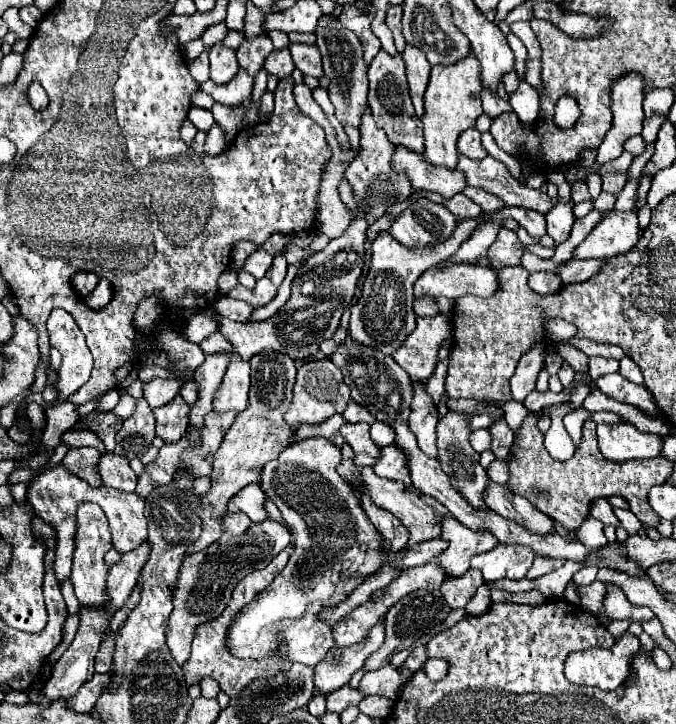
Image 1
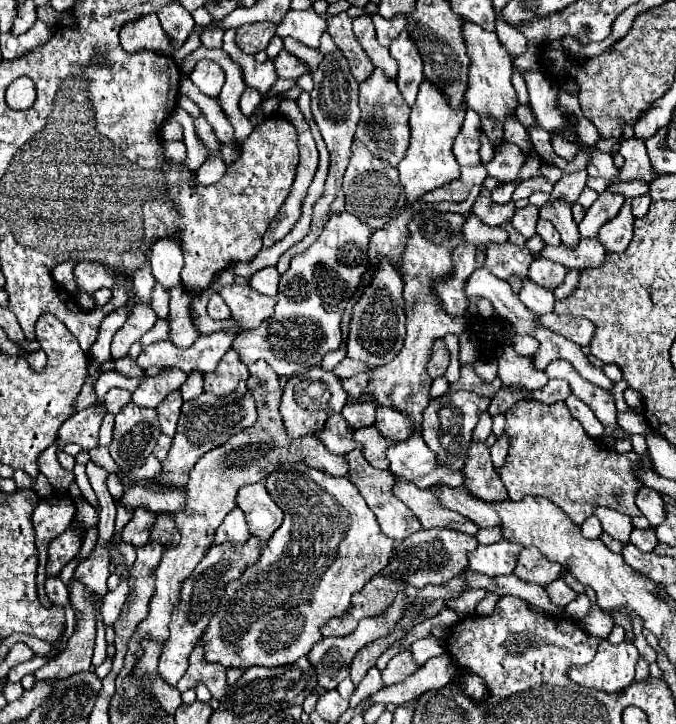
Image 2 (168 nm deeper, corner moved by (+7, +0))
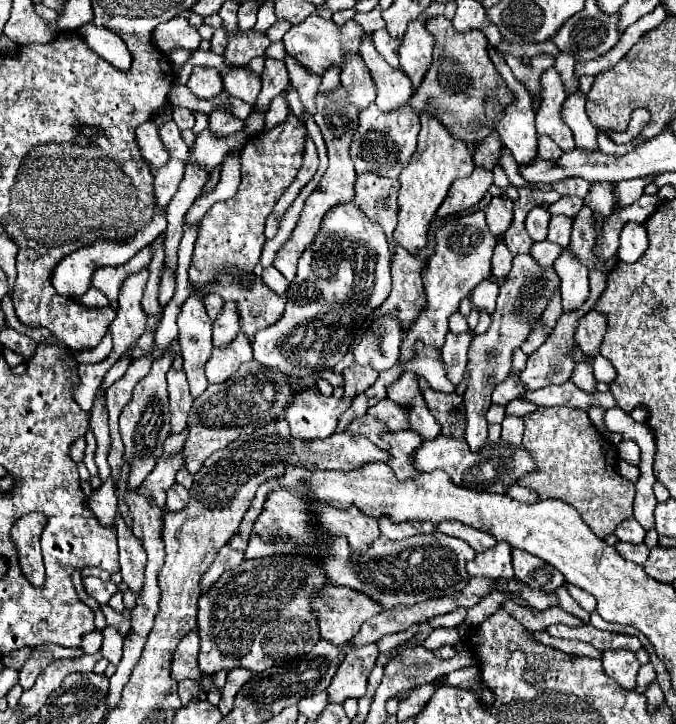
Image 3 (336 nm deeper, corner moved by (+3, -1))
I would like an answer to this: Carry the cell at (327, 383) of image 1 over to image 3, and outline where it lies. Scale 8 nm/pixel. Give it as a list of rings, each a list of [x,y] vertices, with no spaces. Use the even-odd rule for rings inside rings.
[[[303,388],[303,394],[287,406],[285,420],[293,438],[321,440],[335,432],[337,418],[347,410],[351,398],[323,396],[315,388]]]

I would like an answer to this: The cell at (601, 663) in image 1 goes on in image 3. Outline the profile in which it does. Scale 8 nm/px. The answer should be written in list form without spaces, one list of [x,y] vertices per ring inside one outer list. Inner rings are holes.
[[[627,650],[603,652],[603,668],[605,668],[605,674],[615,678],[623,688],[627,688],[627,690],[635,688],[639,662],[633,652],[627,652]]]

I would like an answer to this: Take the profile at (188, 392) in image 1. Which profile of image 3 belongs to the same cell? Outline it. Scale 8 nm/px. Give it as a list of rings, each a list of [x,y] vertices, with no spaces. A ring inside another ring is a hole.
[[[193,294],[181,304],[177,316],[179,346],[193,398],[201,396],[209,386],[205,378],[205,362],[213,350],[211,324],[211,318],[203,310],[203,294]]]

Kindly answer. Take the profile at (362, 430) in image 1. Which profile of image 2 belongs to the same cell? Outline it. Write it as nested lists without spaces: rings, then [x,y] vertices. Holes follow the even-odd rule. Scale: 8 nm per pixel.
[[[375,427],[355,429],[355,431],[353,431],[353,441],[361,445],[361,451],[363,451],[365,459],[367,459],[375,469],[387,469],[387,467],[389,467],[389,465],[387,465],[387,457],[385,457],[385,449],[387,449],[389,445],[393,445],[393,441],[387,441],[385,437],[381,437],[379,431],[377,431],[377,435],[375,435]]]

